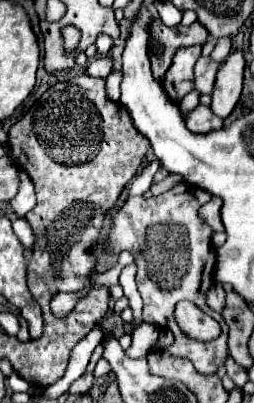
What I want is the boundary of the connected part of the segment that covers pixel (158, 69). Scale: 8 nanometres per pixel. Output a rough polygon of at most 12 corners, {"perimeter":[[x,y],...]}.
{"perimeter":[[150,23],[150,63],[162,81],[176,49],[204,45],[206,29]]}

